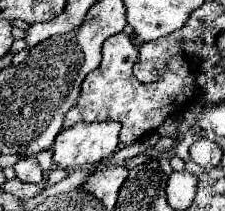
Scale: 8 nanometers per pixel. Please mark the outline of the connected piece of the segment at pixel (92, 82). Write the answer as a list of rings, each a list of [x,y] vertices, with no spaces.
[[[115,33],[103,43],[103,59],[101,65],[91,71],[83,85],[81,97],[67,111],[63,129],[73,127],[77,123],[100,121],[119,121],[123,125],[119,141],[121,145],[131,145],[145,135],[153,133],[167,117],[173,115],[181,105],[189,103],[197,91],[197,75],[189,67],[189,59],[175,55],[167,61],[165,71],[155,83],[139,83],[133,75],[135,65],[135,45],[125,33]]]

